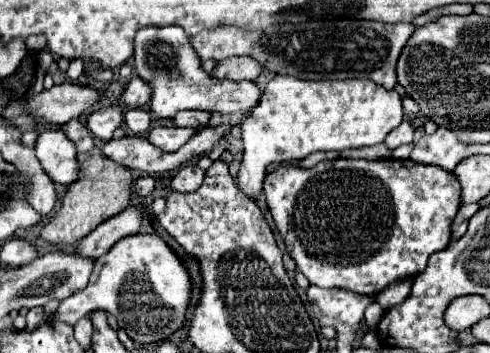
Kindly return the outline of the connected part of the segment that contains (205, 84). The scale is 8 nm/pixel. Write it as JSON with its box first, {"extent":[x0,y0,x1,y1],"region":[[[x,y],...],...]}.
{"extent":[135,26,261,118],"region":[[[147,26],[135,36],[135,72],[151,82],[151,112],[161,118],[173,118],[179,110],[205,110],[219,114],[247,112],[261,100],[261,86],[253,80],[211,80],[201,68],[201,60],[189,44],[189,38],[179,26],[155,28]]]}

